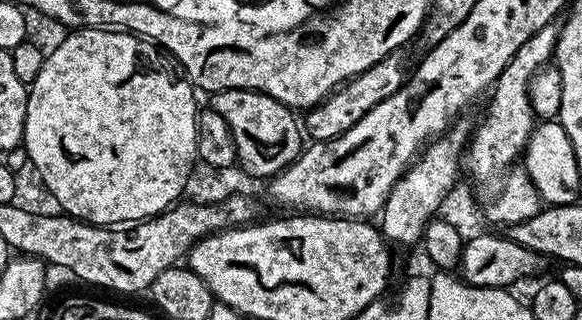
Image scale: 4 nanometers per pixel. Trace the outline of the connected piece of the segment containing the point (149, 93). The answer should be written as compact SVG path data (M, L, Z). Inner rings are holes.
M77 29L69 33L54 48L54 52L45 57L42 72L28 86L28 103L26 104L26 124L24 125L24 146L28 160L41 173L43 189L52 193L59 209L69 218L89 222L92 226L119 227L121 224L143 222L168 209L184 194L184 185L191 174L191 168L198 161L196 156L196 106L197 95L187 77L181 76L175 69L164 67L165 55L153 43L136 34L125 34L122 30L85 30Z

